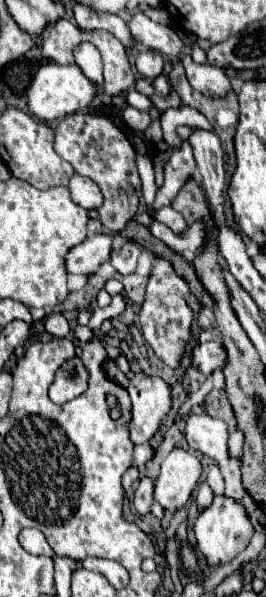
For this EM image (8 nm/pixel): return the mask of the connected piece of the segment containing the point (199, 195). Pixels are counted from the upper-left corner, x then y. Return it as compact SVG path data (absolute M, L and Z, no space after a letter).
M195 179L187 181L187 185L179 191L179 195L175 197L171 207L175 211L179 211L187 219L187 223L193 223L197 219L209 221L209 217L211 217L205 193L203 193L203 189L199 187L199 183Z

